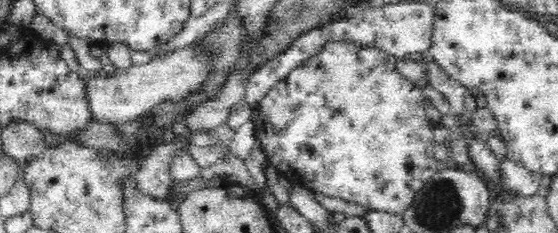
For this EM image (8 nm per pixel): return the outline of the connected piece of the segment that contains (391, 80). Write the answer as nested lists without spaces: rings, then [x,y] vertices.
[[[331,40],[321,52],[303,61],[295,70],[291,70],[285,80],[279,81],[253,108],[252,120],[254,121],[255,136],[261,143],[266,157],[267,164],[274,166],[278,172],[290,180],[291,185],[307,188],[319,192],[325,196],[341,198],[347,202],[353,202],[371,211],[390,212],[391,214],[404,216],[419,190],[426,185],[428,180],[441,167],[441,162],[435,159],[433,148],[436,142],[433,139],[435,124],[429,121],[425,108],[423,107],[424,97],[416,84],[404,78],[397,66],[397,57],[379,48],[353,43],[351,41]]]

